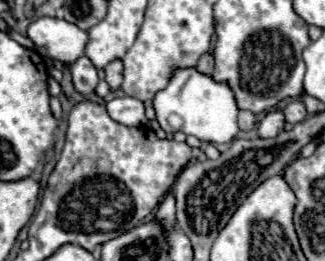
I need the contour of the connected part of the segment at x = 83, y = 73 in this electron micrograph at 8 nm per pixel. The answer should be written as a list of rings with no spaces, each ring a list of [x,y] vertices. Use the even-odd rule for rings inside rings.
[[[87,56],[79,58],[73,66],[57,60],[53,60],[53,64],[59,70],[63,68],[69,68],[71,70],[71,74],[73,74],[73,86],[75,86],[75,90],[79,94],[89,96],[95,90],[99,78],[97,78],[97,70],[93,68],[93,64],[91,64],[91,60]]]

